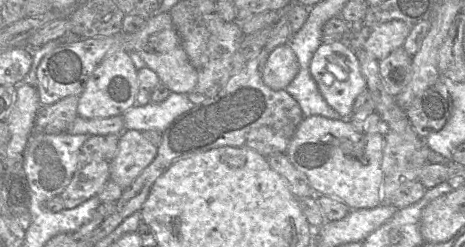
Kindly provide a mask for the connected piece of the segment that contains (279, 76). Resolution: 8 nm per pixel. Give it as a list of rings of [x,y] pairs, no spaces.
[[[289,42],[275,47],[266,61],[262,80],[272,90],[284,90],[297,76],[299,60]]]

